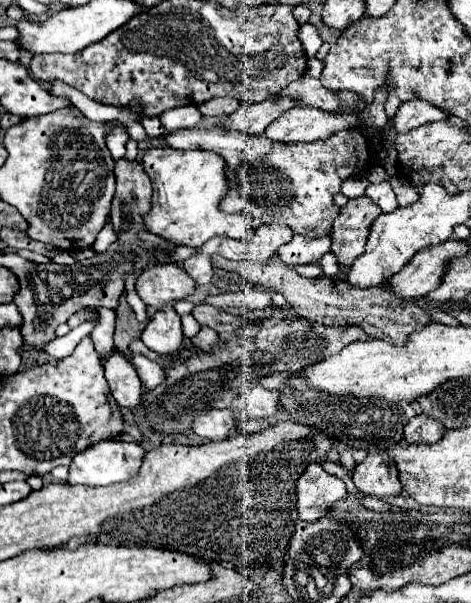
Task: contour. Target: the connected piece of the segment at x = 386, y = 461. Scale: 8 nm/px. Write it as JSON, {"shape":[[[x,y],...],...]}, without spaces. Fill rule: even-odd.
{"shape":[[[367,454],[367,458],[355,466],[353,482],[369,496],[385,498],[403,492],[399,482],[399,470],[389,454]]]}

